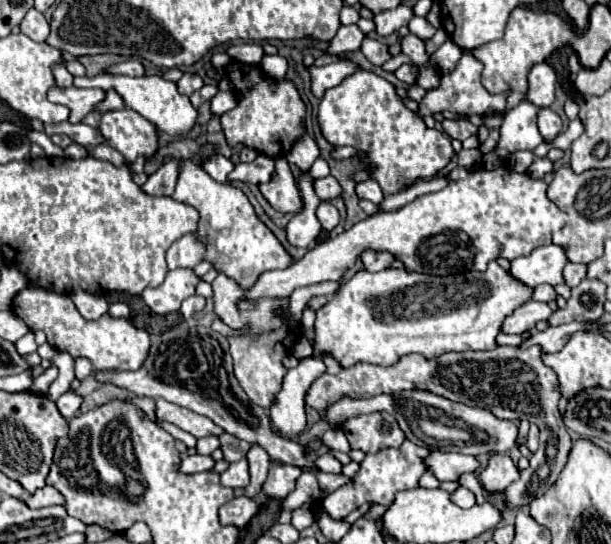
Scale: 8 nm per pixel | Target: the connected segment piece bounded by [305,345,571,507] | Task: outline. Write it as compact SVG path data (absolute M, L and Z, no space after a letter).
M533 345L527 349L497 347L479 353L445 353L435 361L427 361L425 357L419 357L419 353L409 353L389 367L359 363L343 369L339 375L317 377L305 395L305 405L323 411L327 405L331 405L331 401L343 397L343 393L351 393L351 397L375 397L381 393L397 393L405 389L427 389L451 401L487 409L497 419L527 419L539 427L541 445L539 451L531 457L529 469L521 471L521 479L511 483L505 491L509 505L523 507L529 505L535 497L541 497L547 487L555 483L555 477L567 463L567 453L571 449L571 437L559 413L559 381L557 375L543 363L541 353L541 347Z

